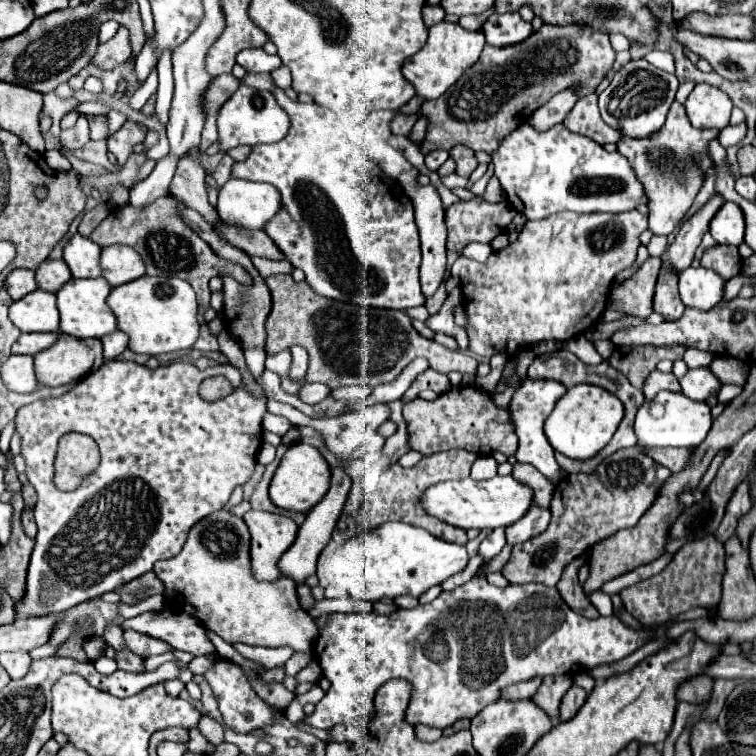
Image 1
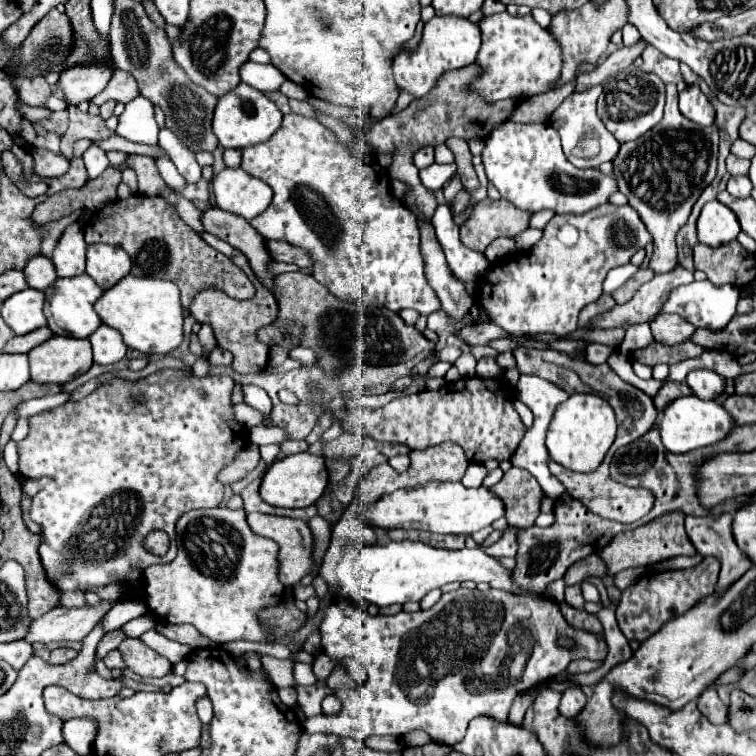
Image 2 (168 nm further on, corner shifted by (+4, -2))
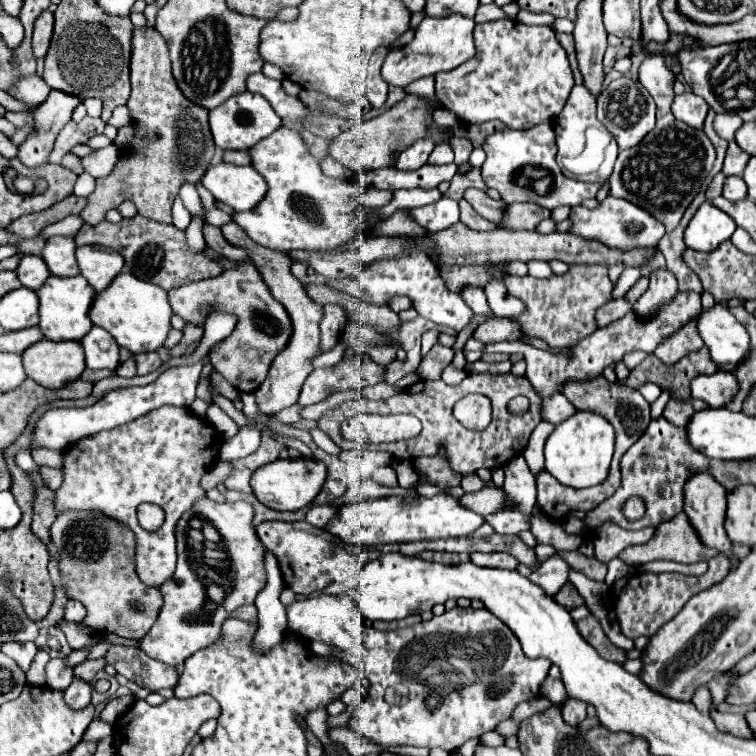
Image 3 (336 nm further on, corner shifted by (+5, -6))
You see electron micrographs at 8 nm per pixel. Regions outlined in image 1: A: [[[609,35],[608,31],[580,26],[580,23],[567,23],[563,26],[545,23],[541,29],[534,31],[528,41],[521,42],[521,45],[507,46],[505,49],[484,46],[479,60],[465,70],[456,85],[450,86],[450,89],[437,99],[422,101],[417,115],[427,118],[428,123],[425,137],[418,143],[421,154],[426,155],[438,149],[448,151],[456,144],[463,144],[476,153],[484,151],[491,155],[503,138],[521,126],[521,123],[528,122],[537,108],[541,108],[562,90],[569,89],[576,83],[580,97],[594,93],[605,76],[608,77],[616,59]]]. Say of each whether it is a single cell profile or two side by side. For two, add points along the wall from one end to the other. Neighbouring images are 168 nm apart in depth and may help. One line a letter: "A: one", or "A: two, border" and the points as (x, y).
A: one

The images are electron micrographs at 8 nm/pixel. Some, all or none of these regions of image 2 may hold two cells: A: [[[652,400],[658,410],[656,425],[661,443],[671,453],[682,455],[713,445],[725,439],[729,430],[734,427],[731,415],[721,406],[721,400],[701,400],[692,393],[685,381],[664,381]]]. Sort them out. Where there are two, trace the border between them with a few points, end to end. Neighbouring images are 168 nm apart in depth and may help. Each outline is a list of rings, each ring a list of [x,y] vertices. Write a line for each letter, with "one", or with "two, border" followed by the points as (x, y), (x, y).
A: two, border (691, 393), (672, 399), (659, 413)

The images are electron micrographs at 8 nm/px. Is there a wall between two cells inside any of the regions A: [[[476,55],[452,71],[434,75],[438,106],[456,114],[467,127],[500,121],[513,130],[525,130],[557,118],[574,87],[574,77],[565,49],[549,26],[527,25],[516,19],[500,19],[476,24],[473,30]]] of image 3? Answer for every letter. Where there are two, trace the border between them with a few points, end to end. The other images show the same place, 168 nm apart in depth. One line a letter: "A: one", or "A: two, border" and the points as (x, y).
A: one

